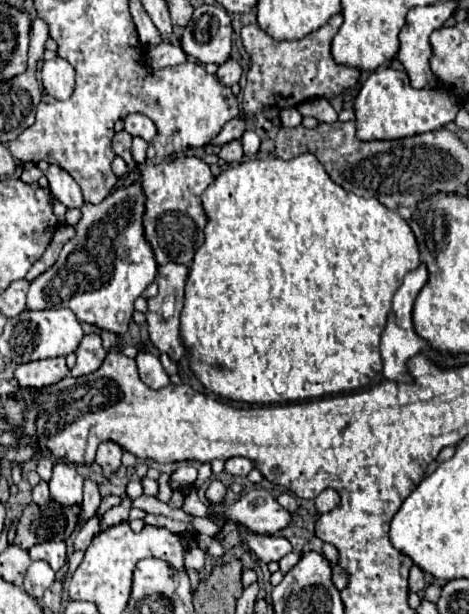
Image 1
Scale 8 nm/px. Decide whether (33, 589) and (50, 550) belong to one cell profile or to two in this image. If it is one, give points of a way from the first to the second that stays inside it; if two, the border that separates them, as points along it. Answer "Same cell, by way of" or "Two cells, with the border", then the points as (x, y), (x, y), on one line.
Two cells, with the border (32, 560), (46, 561), (53, 568), (53, 571), (56, 572)

